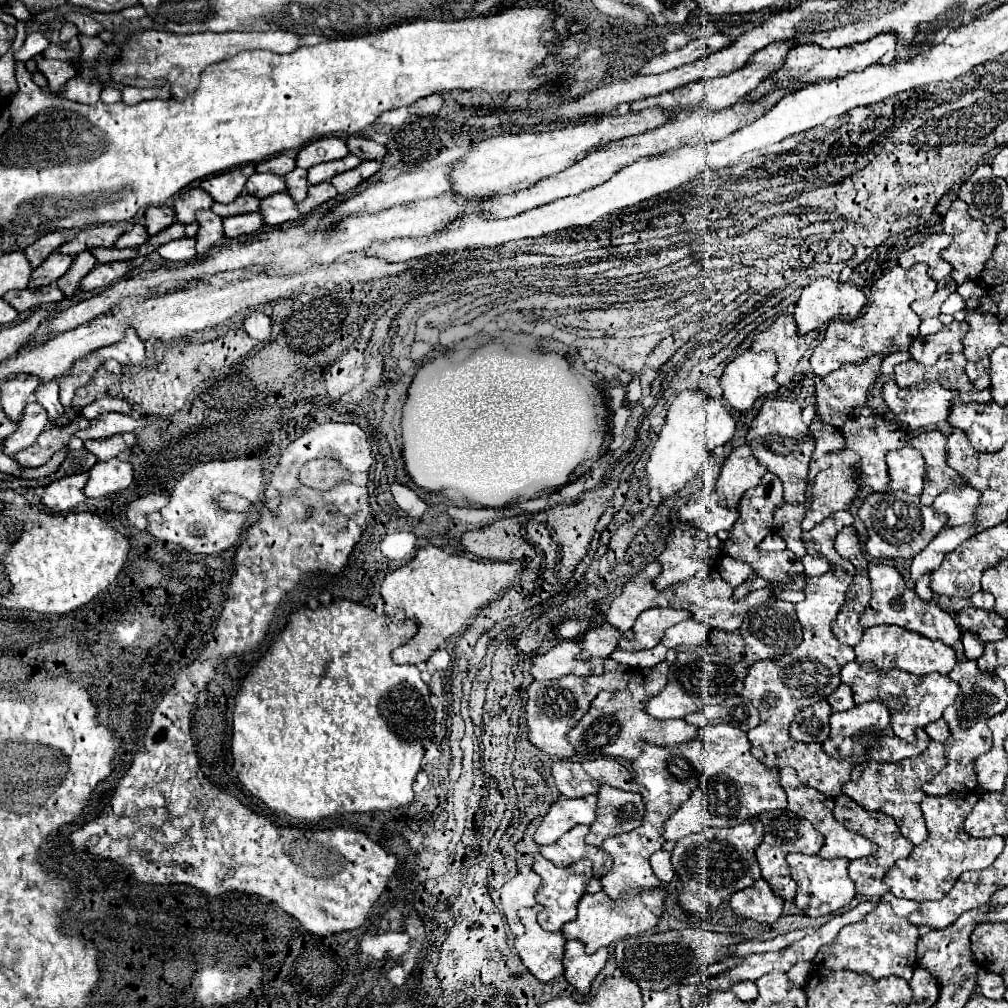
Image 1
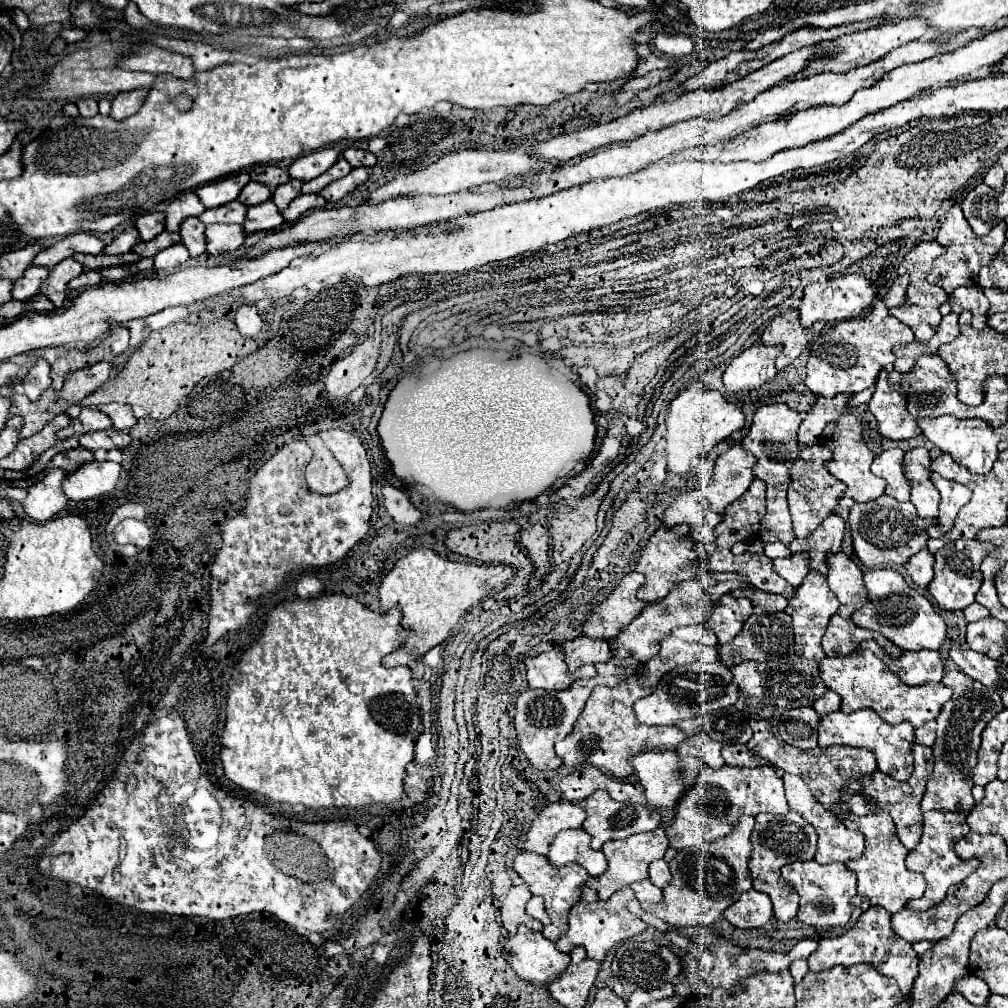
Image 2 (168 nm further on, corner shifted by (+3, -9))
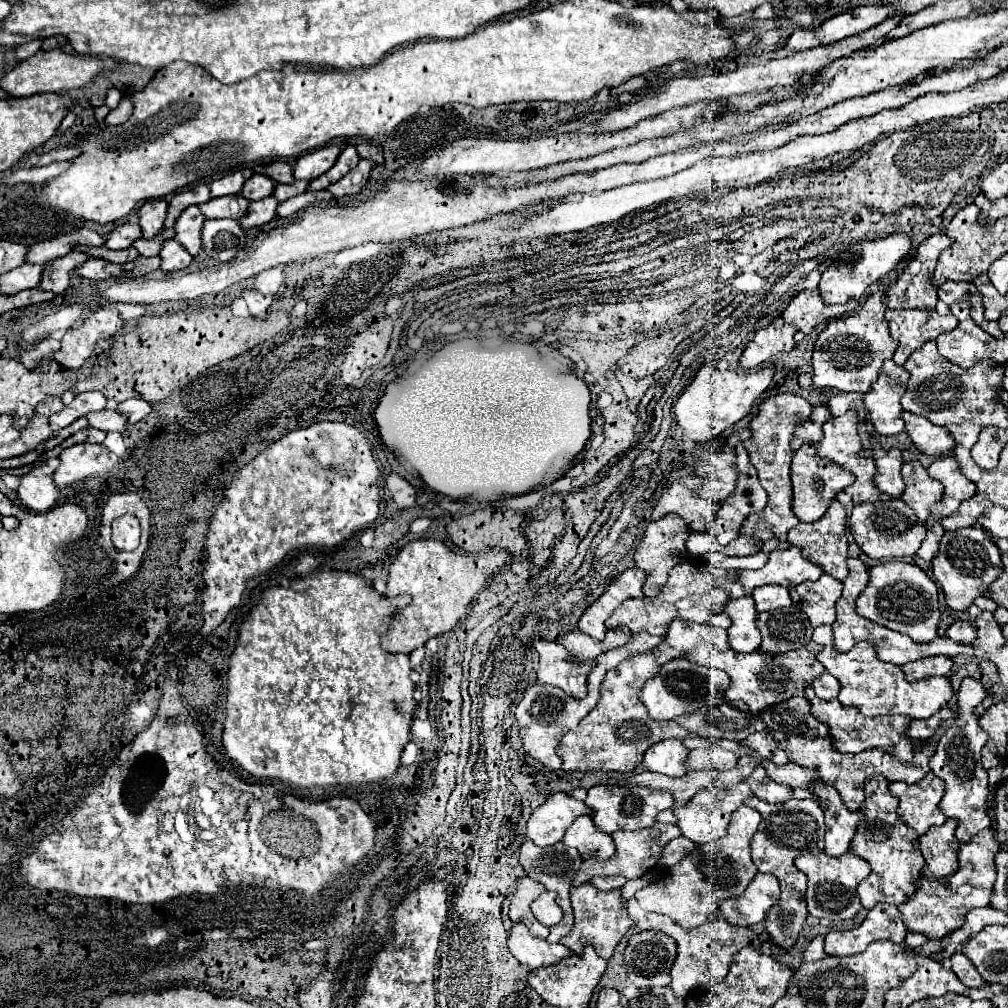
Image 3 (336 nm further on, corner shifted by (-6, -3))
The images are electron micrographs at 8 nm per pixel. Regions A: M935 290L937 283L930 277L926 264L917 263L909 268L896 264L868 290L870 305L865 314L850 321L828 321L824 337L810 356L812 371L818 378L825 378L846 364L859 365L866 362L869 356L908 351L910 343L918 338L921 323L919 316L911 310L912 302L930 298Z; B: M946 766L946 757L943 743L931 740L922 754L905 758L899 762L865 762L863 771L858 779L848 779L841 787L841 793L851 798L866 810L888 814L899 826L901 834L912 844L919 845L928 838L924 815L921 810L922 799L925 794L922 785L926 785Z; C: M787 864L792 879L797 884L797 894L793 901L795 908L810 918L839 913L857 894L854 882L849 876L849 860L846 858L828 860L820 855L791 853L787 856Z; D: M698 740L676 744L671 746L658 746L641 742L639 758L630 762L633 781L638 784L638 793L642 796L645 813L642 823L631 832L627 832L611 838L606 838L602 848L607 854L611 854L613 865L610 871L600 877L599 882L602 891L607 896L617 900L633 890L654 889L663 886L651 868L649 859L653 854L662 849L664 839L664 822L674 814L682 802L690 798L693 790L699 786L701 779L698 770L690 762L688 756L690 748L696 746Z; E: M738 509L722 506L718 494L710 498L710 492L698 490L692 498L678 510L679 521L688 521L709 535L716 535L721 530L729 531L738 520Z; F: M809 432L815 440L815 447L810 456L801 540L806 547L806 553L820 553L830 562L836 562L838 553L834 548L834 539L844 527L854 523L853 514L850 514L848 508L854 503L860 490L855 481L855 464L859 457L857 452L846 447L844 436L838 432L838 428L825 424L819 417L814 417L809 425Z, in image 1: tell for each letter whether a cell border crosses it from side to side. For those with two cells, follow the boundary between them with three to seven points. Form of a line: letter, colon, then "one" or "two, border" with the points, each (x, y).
A: one
B: one
C: one
D: one
E: one
F: two, border (847, 509), (829, 513), (810, 529), (803, 531)

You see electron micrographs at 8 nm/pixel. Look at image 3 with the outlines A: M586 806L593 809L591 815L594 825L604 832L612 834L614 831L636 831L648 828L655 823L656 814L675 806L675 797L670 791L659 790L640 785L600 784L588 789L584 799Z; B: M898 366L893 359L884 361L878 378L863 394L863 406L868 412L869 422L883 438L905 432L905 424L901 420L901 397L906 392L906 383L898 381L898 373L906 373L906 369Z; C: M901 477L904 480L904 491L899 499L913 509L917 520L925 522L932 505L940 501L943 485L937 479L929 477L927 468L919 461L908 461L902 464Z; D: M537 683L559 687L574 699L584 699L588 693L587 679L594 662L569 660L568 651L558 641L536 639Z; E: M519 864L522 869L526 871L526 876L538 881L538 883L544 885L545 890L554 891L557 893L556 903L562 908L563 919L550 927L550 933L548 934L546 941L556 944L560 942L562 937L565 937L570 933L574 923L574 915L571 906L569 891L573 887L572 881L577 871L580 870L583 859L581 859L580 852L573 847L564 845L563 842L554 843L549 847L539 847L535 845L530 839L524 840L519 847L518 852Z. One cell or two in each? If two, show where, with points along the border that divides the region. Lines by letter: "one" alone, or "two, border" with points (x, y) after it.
A: one
B: one
C: one
D: one
E: one

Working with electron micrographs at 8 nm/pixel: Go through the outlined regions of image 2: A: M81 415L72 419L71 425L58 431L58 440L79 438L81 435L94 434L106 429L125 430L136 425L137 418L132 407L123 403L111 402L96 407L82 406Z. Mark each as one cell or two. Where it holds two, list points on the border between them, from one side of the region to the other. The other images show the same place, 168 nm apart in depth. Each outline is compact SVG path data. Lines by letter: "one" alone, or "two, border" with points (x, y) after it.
A: two, border (95, 407), (108, 416), (113, 427)

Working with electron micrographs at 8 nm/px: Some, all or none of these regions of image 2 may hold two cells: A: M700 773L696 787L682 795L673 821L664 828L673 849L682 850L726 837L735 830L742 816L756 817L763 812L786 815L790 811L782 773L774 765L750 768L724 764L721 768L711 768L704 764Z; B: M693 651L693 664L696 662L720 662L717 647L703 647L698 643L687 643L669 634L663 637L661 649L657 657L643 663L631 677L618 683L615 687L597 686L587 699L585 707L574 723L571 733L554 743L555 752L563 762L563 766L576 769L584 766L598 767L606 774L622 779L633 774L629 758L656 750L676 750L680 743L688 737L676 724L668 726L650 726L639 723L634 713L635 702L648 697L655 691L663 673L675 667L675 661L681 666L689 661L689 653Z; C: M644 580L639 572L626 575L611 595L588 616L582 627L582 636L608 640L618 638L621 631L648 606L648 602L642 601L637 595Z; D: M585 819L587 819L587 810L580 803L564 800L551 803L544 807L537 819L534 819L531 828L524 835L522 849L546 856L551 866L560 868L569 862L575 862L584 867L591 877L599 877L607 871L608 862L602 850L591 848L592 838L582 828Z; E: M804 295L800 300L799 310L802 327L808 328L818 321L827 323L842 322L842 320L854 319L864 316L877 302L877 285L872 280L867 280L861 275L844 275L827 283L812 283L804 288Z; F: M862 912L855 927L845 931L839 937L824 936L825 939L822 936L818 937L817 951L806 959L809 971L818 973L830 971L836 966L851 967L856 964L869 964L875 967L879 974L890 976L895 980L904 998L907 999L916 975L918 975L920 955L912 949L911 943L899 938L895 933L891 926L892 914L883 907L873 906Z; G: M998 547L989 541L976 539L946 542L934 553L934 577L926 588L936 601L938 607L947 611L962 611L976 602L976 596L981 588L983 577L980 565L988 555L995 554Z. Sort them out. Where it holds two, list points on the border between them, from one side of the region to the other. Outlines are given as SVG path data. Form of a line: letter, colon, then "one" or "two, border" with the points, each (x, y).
A: one
B: one
C: one
D: two, border (581, 828), (568, 828), (559, 832), (550, 843), (546, 855)
E: one
F: one
G: one

